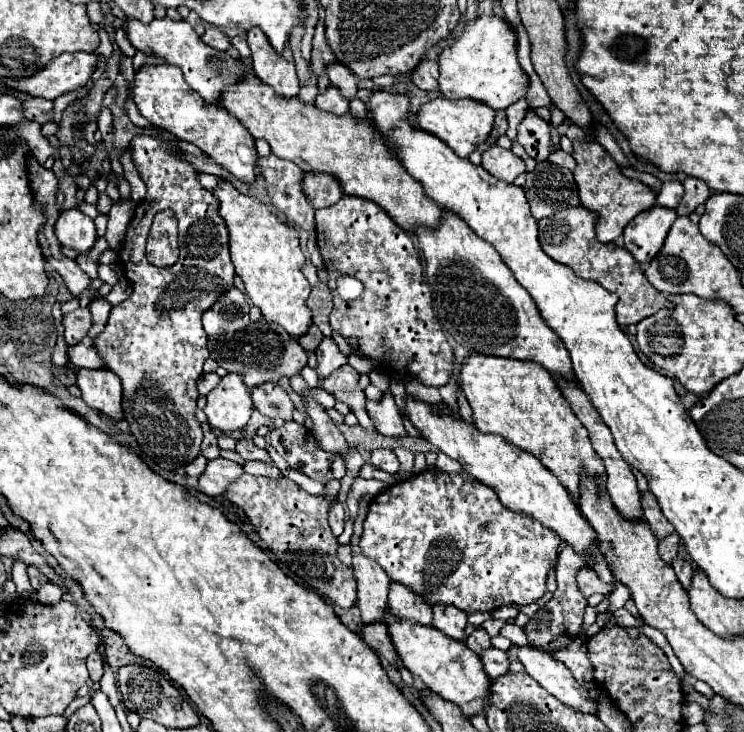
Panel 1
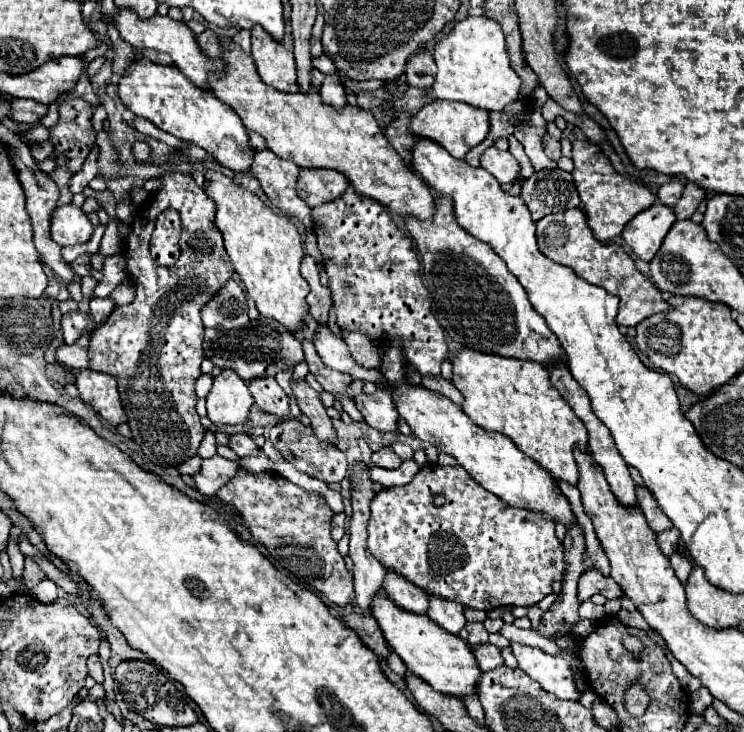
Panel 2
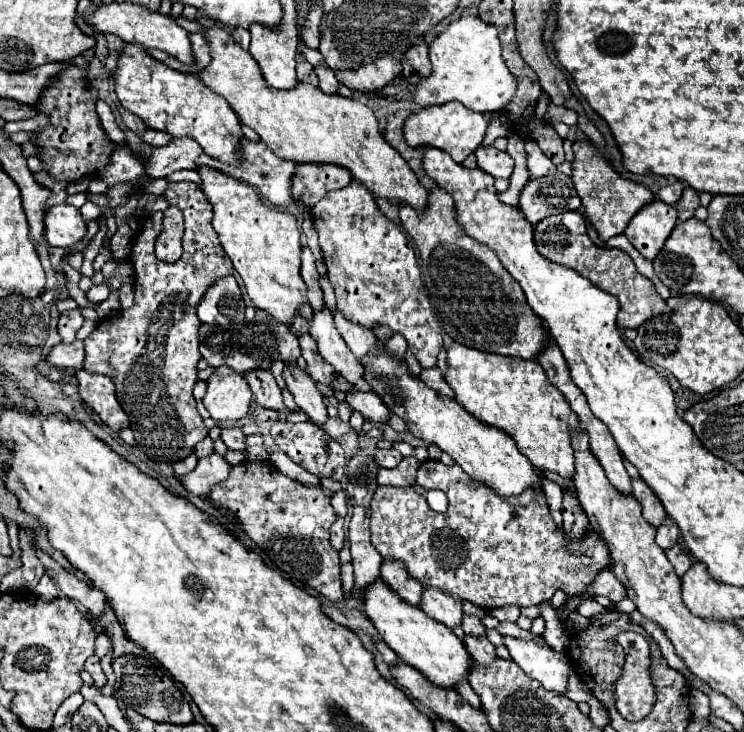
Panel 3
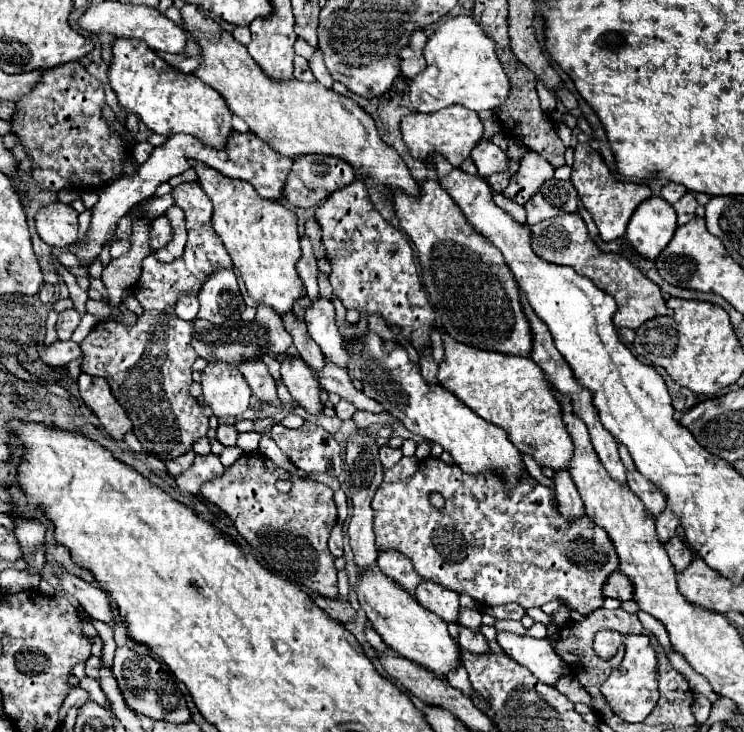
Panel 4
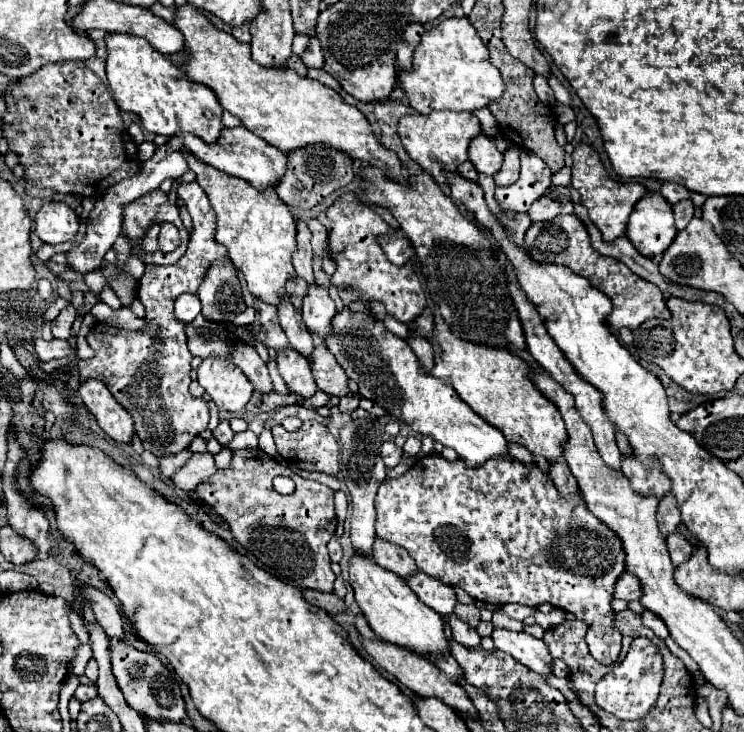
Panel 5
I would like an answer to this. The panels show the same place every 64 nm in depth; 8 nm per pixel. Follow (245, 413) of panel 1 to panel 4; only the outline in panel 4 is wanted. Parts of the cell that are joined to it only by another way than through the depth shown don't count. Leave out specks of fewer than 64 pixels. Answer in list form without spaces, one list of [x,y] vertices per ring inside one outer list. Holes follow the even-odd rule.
[[[226,362],[208,364],[204,368],[202,392],[206,406],[212,408],[216,418],[242,416],[252,396],[252,390],[240,370]]]

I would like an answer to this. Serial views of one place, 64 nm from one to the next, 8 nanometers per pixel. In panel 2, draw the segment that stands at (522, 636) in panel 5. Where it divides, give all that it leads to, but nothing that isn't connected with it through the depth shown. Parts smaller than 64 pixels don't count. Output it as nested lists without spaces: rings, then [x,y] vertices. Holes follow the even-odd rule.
[[[512,642],[510,648],[518,658],[518,666],[532,680],[536,680],[546,692],[552,692],[560,700],[572,700],[572,702],[580,700],[582,694],[576,688],[570,666],[562,658],[550,656],[540,648],[532,648],[516,642]]]

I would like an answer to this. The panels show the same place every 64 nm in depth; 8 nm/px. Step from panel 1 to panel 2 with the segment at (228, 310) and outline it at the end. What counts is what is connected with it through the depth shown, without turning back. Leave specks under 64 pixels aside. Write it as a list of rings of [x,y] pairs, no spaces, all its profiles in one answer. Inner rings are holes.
[[[230,280],[204,308],[202,308],[202,322],[206,328],[217,331],[239,329],[242,324],[248,324],[248,306],[246,294],[242,288]]]

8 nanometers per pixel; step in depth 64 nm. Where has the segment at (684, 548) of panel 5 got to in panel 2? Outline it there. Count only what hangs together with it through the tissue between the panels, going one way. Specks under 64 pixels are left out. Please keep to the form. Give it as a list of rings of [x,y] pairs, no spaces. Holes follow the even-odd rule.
[[[672,554],[672,556],[670,556],[670,562],[672,562],[672,568],[676,570],[678,580],[680,580],[682,584],[686,584],[686,578],[688,578],[690,572],[692,572],[692,564],[690,564],[684,556],[680,556],[680,554]]]

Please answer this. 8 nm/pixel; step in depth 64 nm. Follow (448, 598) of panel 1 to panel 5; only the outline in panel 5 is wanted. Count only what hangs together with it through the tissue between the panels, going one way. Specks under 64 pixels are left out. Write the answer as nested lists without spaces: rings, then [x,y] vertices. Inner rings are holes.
[[[428,454],[420,460],[416,460],[416,464],[400,478],[386,478],[376,494],[376,538],[378,540],[386,540],[390,544],[398,544],[402,548],[406,548],[406,552],[410,552],[410,556],[414,558],[416,566],[420,572],[440,580],[442,584],[448,586],[460,586],[464,592],[468,592],[474,600],[486,602],[486,604],[508,604],[508,602],[518,602],[518,604],[526,604],[526,606],[540,606],[544,602],[562,608],[566,612],[572,612],[578,620],[584,620],[590,628],[586,634],[586,642],[590,648],[590,654],[602,662],[602,664],[612,664],[618,660],[620,648],[622,648],[622,636],[620,632],[614,628],[612,620],[608,618],[612,614],[610,608],[610,600],[612,600],[612,590],[614,590],[614,582],[618,580],[618,576],[624,572],[624,550],[622,544],[618,540],[618,536],[614,536],[614,532],[610,528],[606,528],[592,512],[588,512],[582,496],[576,498],[562,498],[558,494],[558,490],[554,488],[552,480],[542,474],[538,470],[538,466],[524,466],[522,462],[506,456],[506,458],[492,458],[488,460],[484,466],[480,468],[466,468],[462,460],[456,462],[446,462],[440,454]]]

